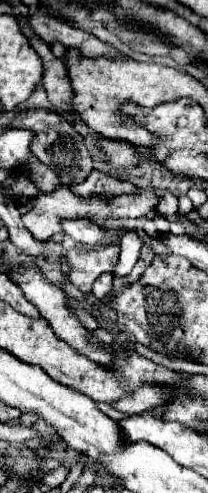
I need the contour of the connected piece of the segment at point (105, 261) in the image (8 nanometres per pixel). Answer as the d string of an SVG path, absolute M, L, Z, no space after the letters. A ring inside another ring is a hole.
M111 242L107 246L101 246L99 250L71 248L65 258L73 284L83 292L91 292L93 282L101 274L115 274L115 266L119 262L119 244Z

